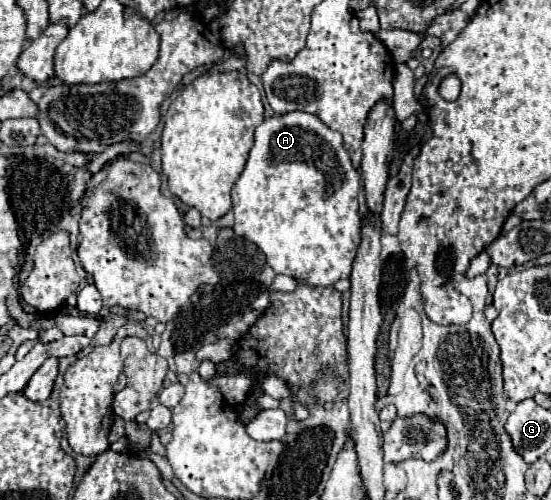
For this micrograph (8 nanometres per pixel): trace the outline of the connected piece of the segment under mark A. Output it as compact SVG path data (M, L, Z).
M291 111L263 119L255 129L255 143L249 151L245 171L231 191L235 225L233 231L253 241L267 257L275 273L289 275L305 285L335 285L339 279L349 279L351 265L357 253L361 215L357 205L359 173L351 165L341 133L329 129L317 115Z

